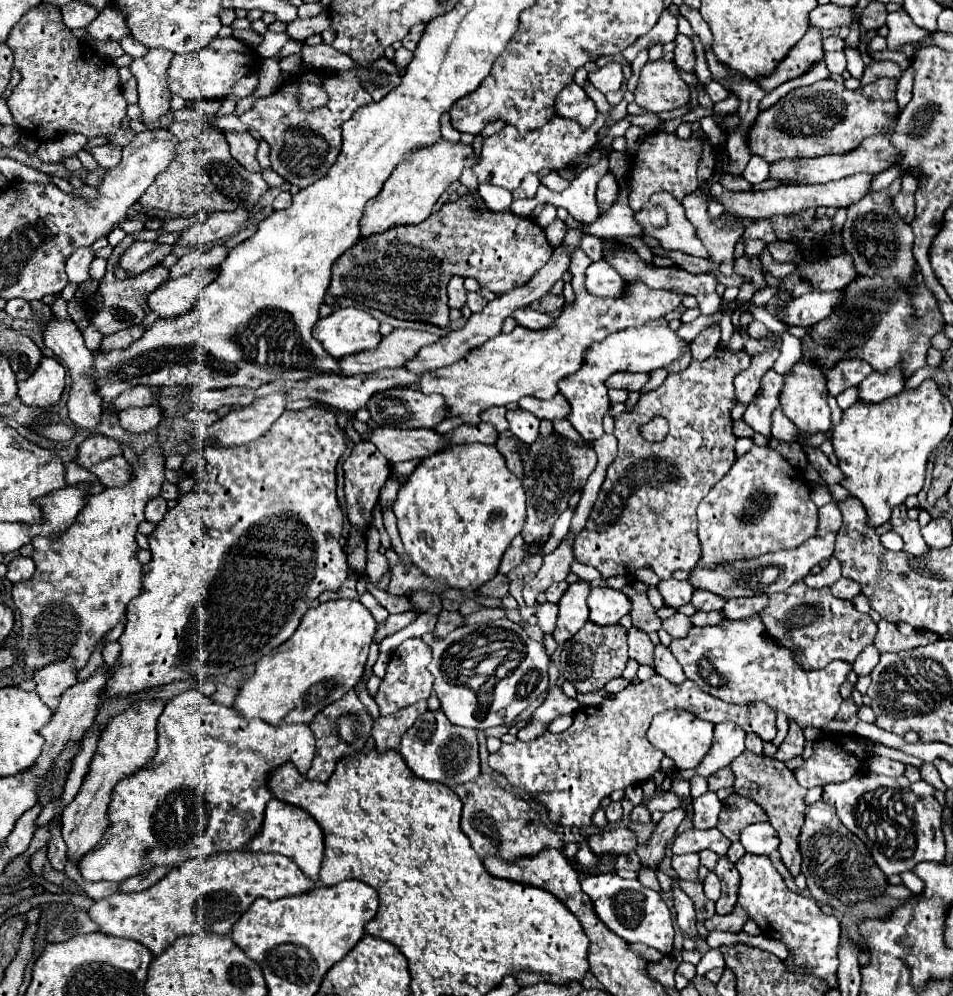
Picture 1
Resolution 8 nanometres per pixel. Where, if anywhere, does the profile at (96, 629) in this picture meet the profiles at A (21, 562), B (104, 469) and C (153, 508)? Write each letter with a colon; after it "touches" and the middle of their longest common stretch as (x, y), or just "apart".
A: touches (32, 573)
B: touches (123, 484)
C: touches (146, 503)

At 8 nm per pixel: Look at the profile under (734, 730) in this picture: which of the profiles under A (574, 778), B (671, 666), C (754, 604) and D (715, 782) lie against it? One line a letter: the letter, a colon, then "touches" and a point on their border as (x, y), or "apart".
A: touches (734, 724)
B: apart
C: apart
D: touches (718, 770)

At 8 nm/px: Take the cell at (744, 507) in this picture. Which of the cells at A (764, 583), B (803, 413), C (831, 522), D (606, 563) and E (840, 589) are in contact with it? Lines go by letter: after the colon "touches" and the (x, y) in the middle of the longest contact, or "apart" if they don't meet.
A: touches (756, 556)
B: apart
C: touches (817, 521)
D: touches (697, 508)
E: apart

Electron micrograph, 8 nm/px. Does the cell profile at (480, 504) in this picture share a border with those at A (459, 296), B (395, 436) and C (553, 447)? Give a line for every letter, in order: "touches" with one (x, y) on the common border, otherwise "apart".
A: apart
B: touches (434, 453)
C: touches (525, 505)

